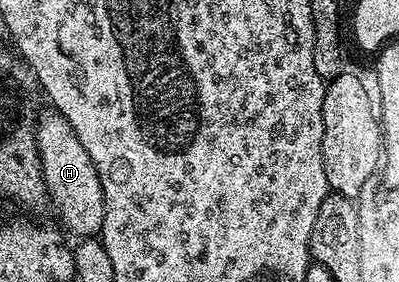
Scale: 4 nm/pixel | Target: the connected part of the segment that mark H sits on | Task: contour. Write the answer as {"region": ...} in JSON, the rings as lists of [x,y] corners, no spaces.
{"region":[[[55,112],[47,113],[41,113],[36,119],[36,143],[40,153],[42,176],[51,205],[56,205],[56,214],[61,222],[59,225],[69,235],[99,235],[104,219],[104,193],[98,168],[94,168],[90,152],[82,148],[82,140],[78,140],[74,128],[70,128],[68,121]]]}

